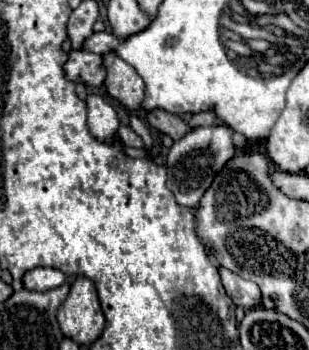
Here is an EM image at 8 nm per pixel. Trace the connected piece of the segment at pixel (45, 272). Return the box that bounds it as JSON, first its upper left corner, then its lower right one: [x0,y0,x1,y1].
[23,267,65,291]

